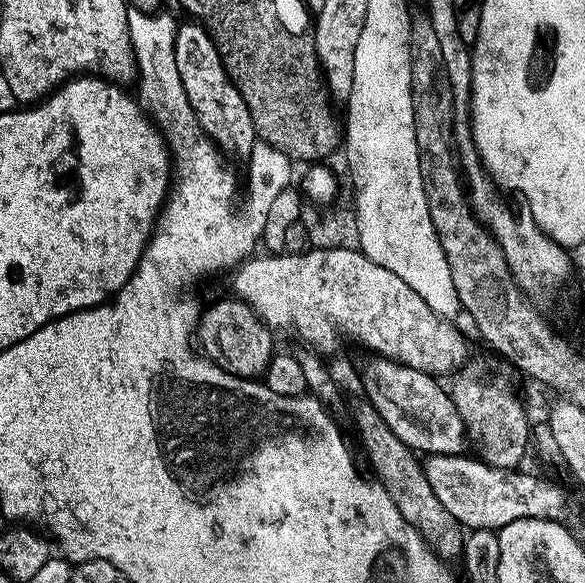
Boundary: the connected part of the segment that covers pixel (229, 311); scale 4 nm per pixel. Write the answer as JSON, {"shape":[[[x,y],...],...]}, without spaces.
{"shape":[[[231,300],[220,301],[217,305],[203,310],[198,325],[199,348],[209,361],[219,363],[235,377],[259,378],[268,372],[268,365],[274,356],[274,348],[272,349],[273,330],[261,321],[260,316],[245,301]]]}

